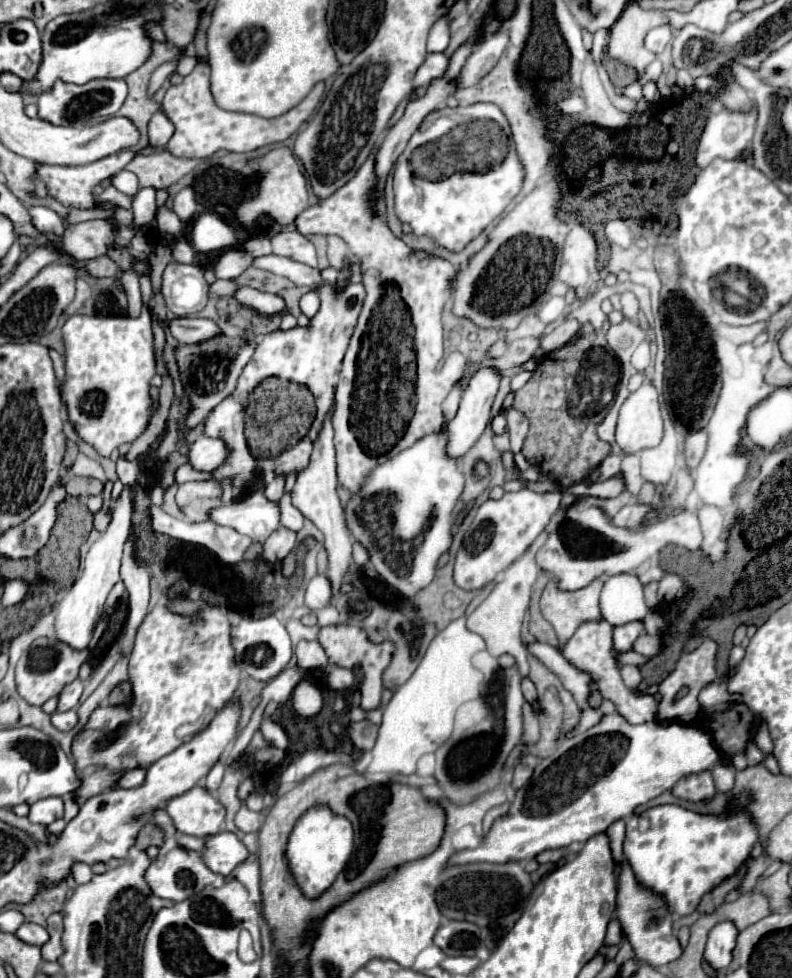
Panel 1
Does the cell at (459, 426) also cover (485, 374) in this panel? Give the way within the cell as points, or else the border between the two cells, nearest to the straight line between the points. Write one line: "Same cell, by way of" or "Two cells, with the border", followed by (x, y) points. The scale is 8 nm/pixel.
Same cell, by way of (480, 402)

